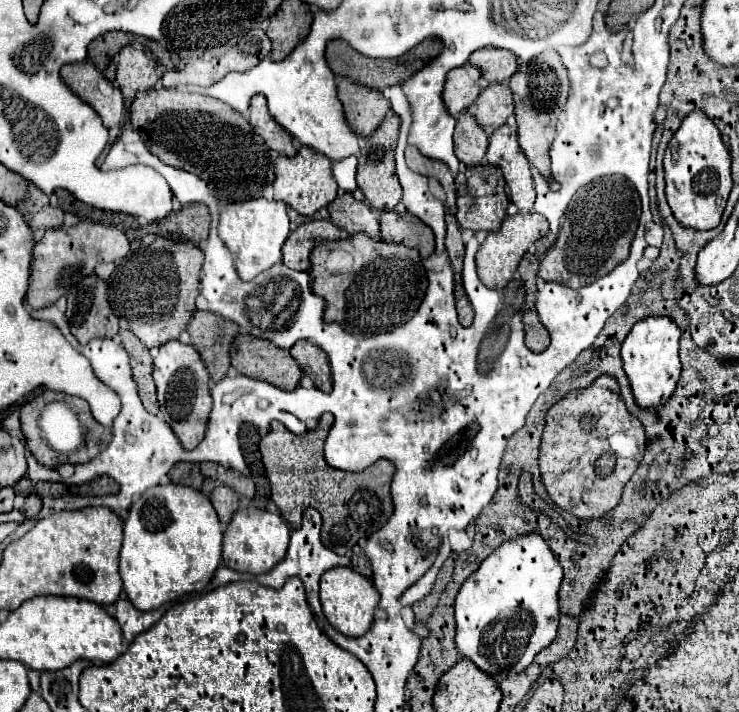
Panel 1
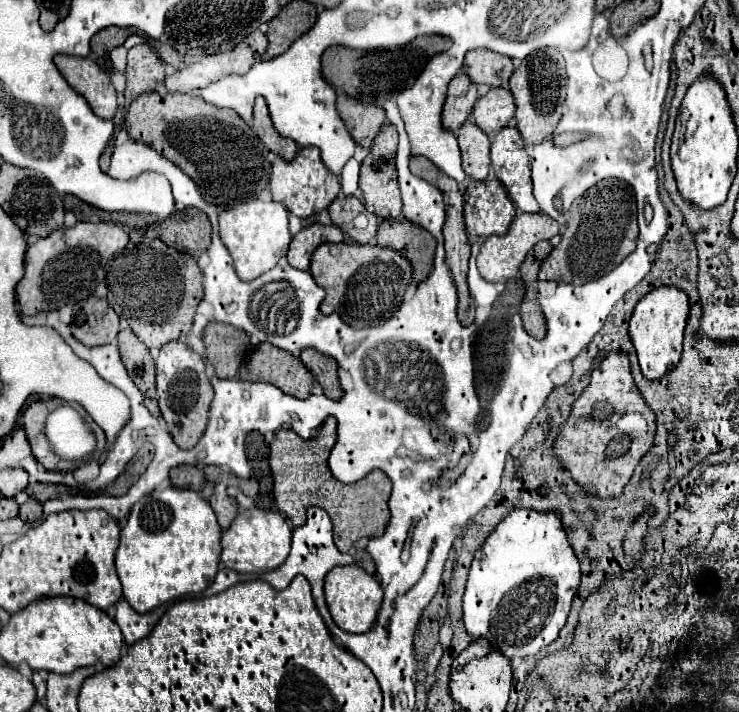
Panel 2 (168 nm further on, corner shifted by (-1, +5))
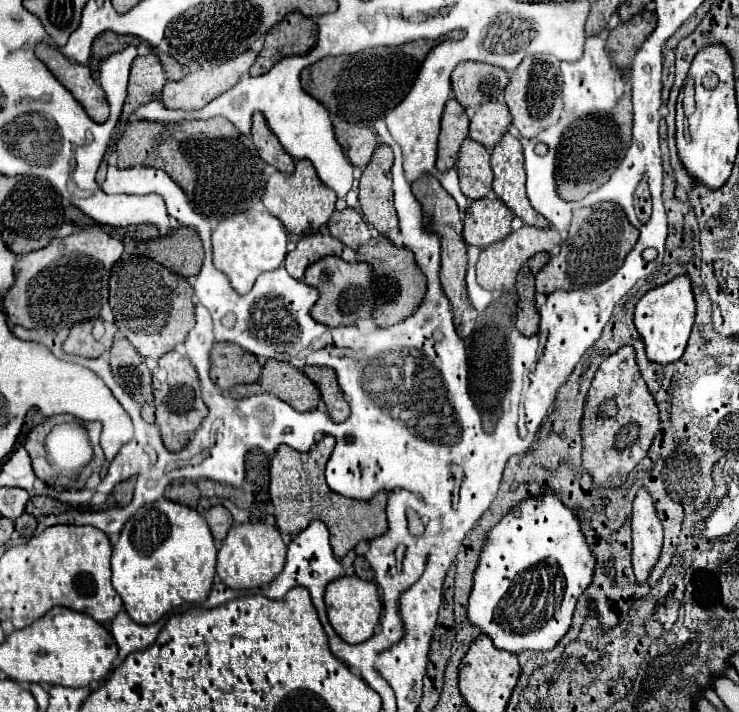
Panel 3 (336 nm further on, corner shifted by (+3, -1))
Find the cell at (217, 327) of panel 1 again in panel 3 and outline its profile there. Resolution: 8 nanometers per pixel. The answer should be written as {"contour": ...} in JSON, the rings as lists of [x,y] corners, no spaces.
{"contour":[[[214,343],[210,361],[210,379],[222,389],[238,383],[254,383],[260,377],[258,359],[234,343]]]}

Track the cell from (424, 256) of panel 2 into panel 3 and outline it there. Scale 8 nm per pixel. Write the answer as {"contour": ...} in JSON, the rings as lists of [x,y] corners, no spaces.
{"contour":[[[374,237],[358,249],[358,261],[366,261],[368,265],[374,267],[376,283],[378,283],[378,287],[384,289],[382,297],[378,297],[378,301],[376,301],[376,311],[374,311],[374,319],[378,325],[382,325],[382,327],[394,325],[394,323],[406,319],[408,315],[412,315],[414,309],[422,303],[424,293],[426,293],[426,277],[420,271],[420,267],[416,265],[414,253],[410,249],[396,247],[386,237]]]}

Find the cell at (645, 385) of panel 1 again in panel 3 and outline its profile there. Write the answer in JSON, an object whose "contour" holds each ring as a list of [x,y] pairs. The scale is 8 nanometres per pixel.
{"contour":[[[676,277],[662,287],[648,291],[634,309],[634,325],[652,363],[668,365],[682,357],[690,329],[694,325],[694,295],[688,277]]]}

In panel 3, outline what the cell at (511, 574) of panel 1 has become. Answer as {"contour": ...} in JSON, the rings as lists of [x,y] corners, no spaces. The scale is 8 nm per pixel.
{"contour":[[[544,493],[530,501],[526,499],[504,515],[502,521],[486,535],[468,599],[468,621],[472,627],[480,629],[480,633],[488,635],[494,647],[516,655],[522,651],[554,649],[570,627],[578,597],[588,587],[588,581],[592,581],[592,565],[592,553],[584,543],[580,523],[572,509],[560,503],[560,499],[552,493]]]}

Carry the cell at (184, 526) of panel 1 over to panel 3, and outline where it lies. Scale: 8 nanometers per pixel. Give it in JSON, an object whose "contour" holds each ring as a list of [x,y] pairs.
{"contour":[[[158,499],[136,511],[124,525],[112,551],[112,585],[136,623],[156,623],[166,611],[208,597],[217,552],[210,527],[196,509]]]}

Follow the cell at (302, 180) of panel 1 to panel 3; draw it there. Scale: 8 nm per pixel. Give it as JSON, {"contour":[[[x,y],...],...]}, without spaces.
{"contour":[[[300,159],[296,161],[294,173],[284,175],[282,171],[274,171],[268,177],[262,201],[264,201],[264,207],[282,221],[286,231],[302,233],[308,229],[318,229],[330,219],[330,215],[334,213],[336,195],[318,179],[314,165],[308,159]]]}

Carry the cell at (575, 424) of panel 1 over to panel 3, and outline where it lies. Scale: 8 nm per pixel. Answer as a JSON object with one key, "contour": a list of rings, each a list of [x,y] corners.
{"contour":[[[622,347],[598,367],[584,403],[582,433],[582,467],[590,473],[594,487],[620,489],[630,471],[646,457],[660,427],[658,407],[640,377],[636,353]]]}

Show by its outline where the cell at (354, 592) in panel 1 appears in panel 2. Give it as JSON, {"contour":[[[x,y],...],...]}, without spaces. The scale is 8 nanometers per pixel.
{"contour":[[[358,565],[334,567],[326,575],[324,591],[326,591],[326,603],[330,609],[330,615],[340,629],[350,633],[366,633],[374,625],[382,605],[382,587],[376,581],[376,577],[368,575],[362,567]]]}

